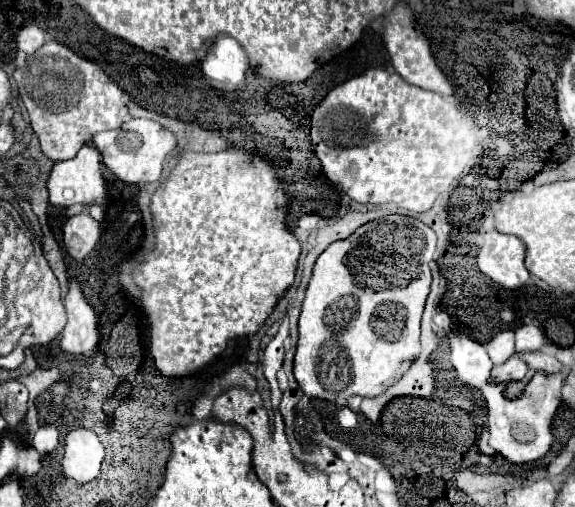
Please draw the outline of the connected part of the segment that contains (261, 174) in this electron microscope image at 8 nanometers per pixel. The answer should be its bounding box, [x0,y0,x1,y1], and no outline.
[122,149,301,377]

